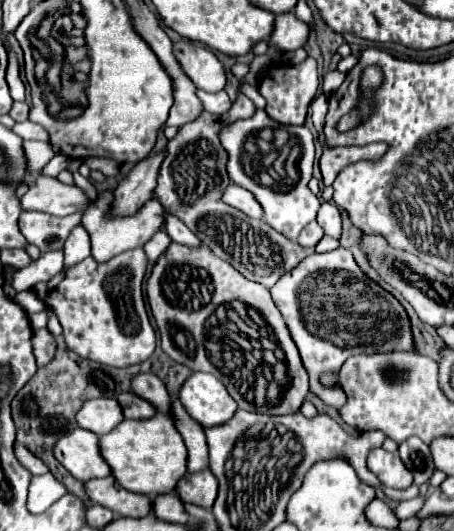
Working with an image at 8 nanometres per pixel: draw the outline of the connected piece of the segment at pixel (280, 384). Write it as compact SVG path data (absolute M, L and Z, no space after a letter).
M172 242L166 254L154 264L148 278L148 302L162 336L162 350L174 362L180 362L190 370L210 372L220 378L238 408L268 416L286 416L300 410L308 396L308 374L268 288L246 280L236 268L214 256L206 246L190 250L188 246Z

